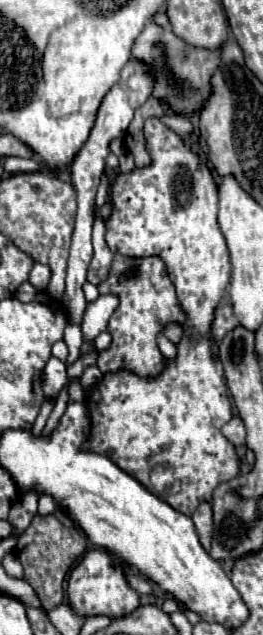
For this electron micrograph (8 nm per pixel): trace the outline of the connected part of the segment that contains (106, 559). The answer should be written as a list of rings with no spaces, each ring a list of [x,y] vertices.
[[[91,549],[83,555],[81,563],[75,565],[75,569],[69,575],[67,585],[67,597],[69,605],[79,615],[109,615],[109,617],[123,617],[129,615],[139,607],[139,595],[129,585],[125,577],[125,565],[115,563],[113,557],[105,549]]]

